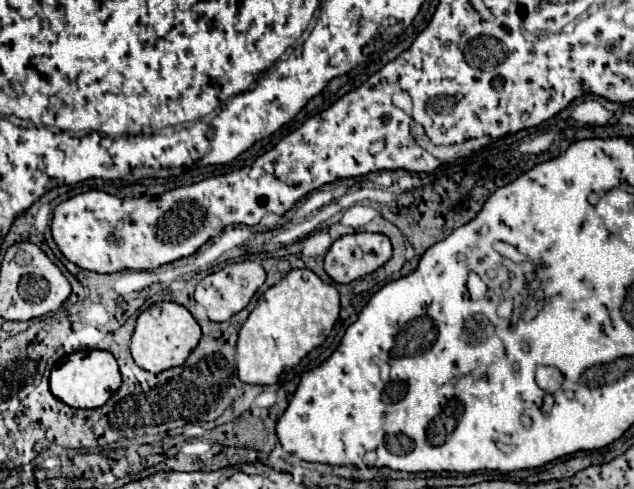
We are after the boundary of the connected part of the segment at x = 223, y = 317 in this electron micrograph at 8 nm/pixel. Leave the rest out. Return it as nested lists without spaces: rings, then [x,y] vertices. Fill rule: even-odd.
[[[236,262],[236,264],[228,264],[226,268],[208,274],[194,292],[194,298],[198,304],[202,304],[208,310],[208,318],[212,322],[226,322],[228,318],[232,318],[236,312],[240,312],[242,308],[248,306],[248,302],[252,300],[252,296],[256,294],[256,290],[264,284],[266,280],[266,272],[258,262]]]

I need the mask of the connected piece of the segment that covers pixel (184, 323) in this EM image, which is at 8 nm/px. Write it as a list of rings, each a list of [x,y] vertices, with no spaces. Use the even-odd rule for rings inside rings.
[[[158,302],[138,316],[136,330],[130,342],[130,352],[134,362],[142,370],[158,374],[168,368],[184,364],[190,352],[198,346],[198,340],[200,340],[200,326],[184,306],[174,302]]]

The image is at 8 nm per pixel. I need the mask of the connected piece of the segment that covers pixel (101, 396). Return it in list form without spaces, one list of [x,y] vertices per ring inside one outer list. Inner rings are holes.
[[[104,350],[74,352],[62,358],[62,362],[52,370],[50,376],[52,394],[72,408],[100,408],[120,388],[120,384],[122,384],[122,374],[118,370],[118,362],[110,352]]]

